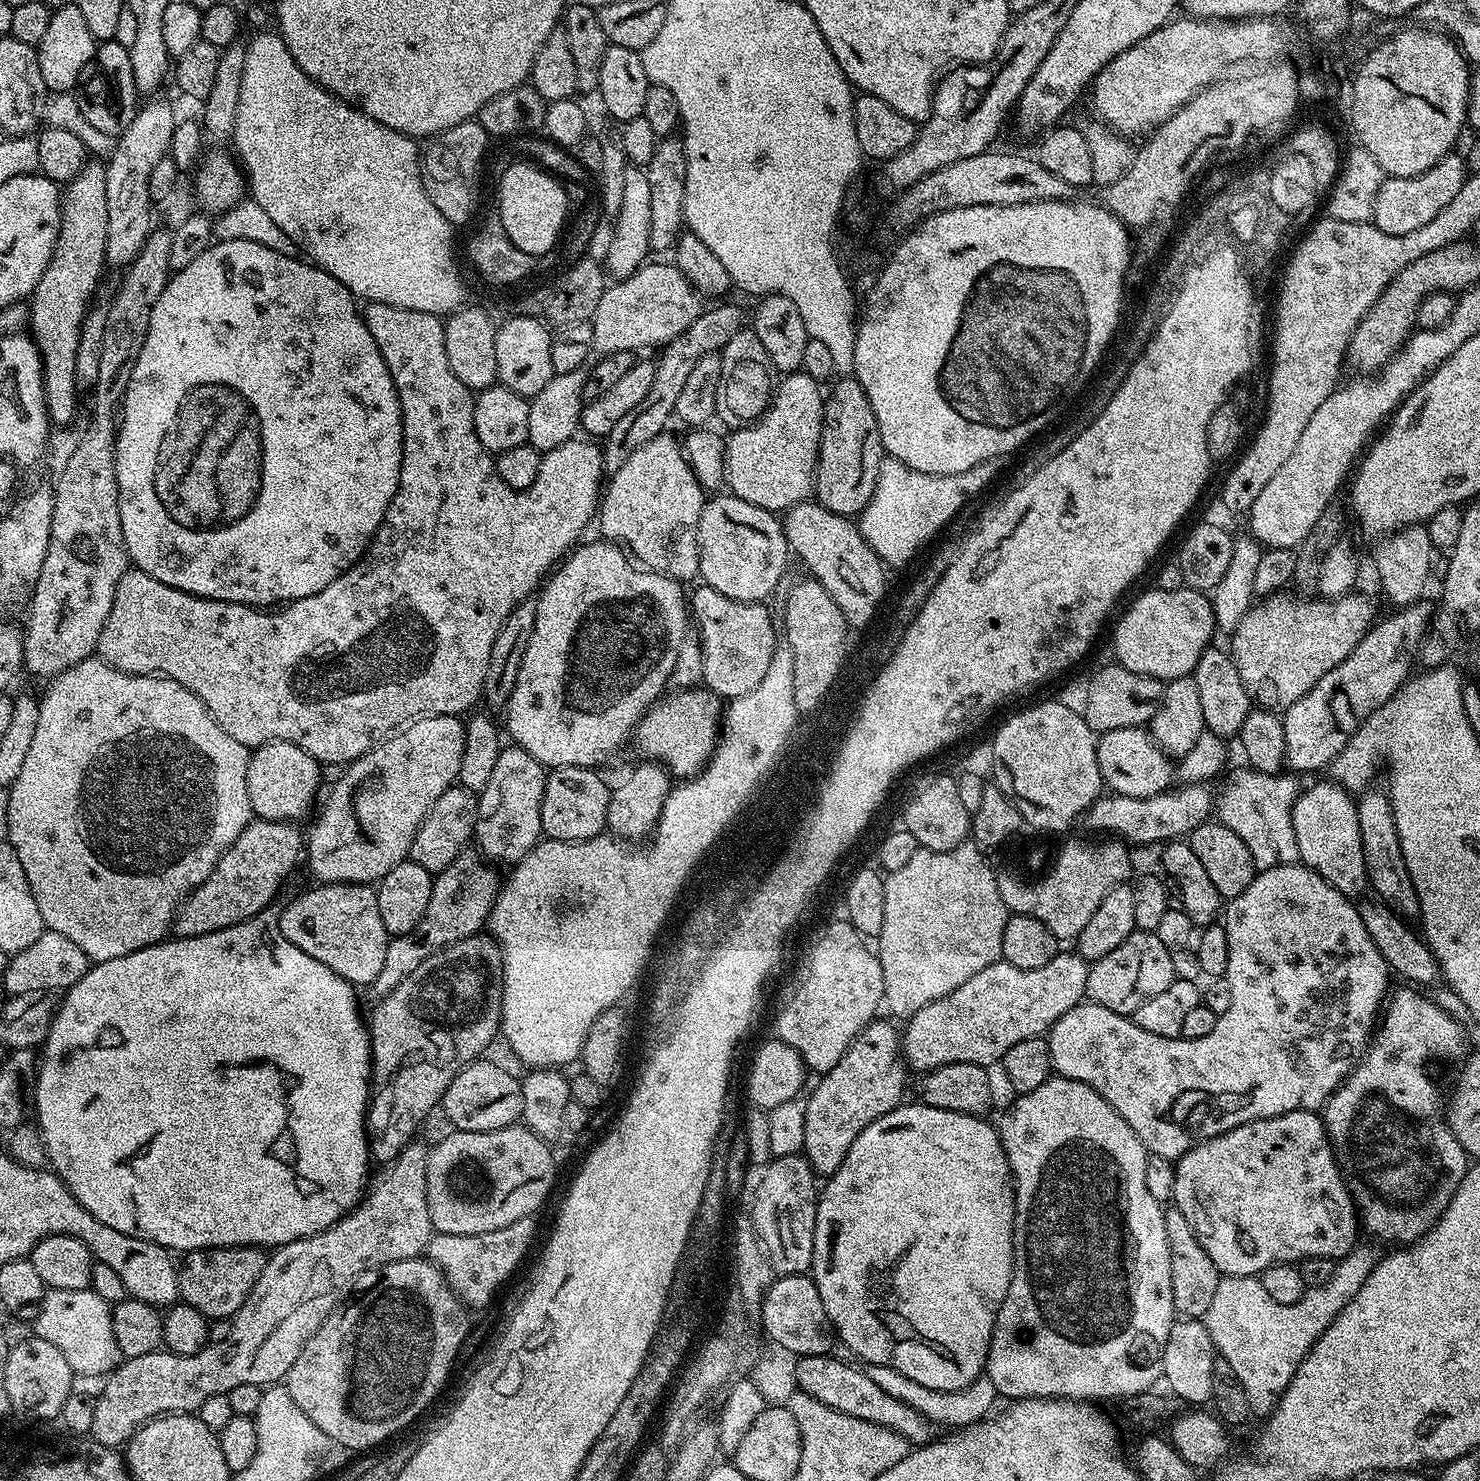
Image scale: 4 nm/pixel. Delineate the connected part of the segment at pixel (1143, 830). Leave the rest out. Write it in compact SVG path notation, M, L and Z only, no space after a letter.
M1204 782L1185 783L1175 790L1159 792L1150 798L1126 798L1106 794L1091 805L1082 822L1090 828L1110 828L1114 834L1119 833L1116 832L1119 828L1132 828L1132 833L1126 836L1127 843L1132 846L1171 842L1187 837L1199 824L1205 823L1213 815L1214 792L1208 787Z

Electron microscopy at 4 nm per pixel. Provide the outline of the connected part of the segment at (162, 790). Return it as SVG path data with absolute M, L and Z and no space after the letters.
M89 658L61 672L48 687L48 693L40 700L38 731L34 733L30 750L26 753L26 762L8 788L7 842L12 844L22 862L45 929L70 938L70 942L79 946L89 961L122 958L126 954L134 954L134 950L158 944L169 935L182 901L216 869L225 850L252 823L254 813L250 806L250 794L246 794L250 750L218 726L202 698L166 676L132 676L110 666L105 660Z

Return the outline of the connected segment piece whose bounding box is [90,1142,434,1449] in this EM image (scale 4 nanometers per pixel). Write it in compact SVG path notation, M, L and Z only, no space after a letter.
M419 1142L407 1144L385 1171L389 1172L377 1184L375 1181L360 1203L351 1212L341 1216L338 1223L330 1225L325 1232L303 1236L300 1240L282 1244L275 1249L268 1256L262 1278L254 1282L250 1298L246 1298L236 1315L231 1317L230 1334L222 1338L222 1342L209 1343L208 1347L198 1350L198 1354L193 1356L157 1350L150 1354L129 1356L117 1364L103 1377L104 1385L101 1386L100 1393L95 1393L91 1439L96 1439L95 1443L101 1448L119 1449L127 1445L128 1439L142 1425L148 1424L157 1416L196 1414L206 1398L214 1398L214 1394L226 1396L230 1390L234 1390L234 1386L272 1386L283 1381L290 1366L298 1362L298 1354L302 1354L306 1342L310 1342L314 1331L312 1311L315 1308L321 1308L321 1313L324 1314L333 1312L347 1297L361 1274L371 1268L399 1260L415 1260L425 1255L434 1235L430 1210L426 1206L427 1161L428 1148L425 1145L422 1146Z

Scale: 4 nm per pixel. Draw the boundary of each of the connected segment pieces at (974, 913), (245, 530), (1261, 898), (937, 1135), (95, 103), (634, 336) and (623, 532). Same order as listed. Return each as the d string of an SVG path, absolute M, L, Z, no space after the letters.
M972 842L941 852L920 848L902 870L884 876L886 907L878 937L878 955L884 979L884 1004L894 1015L911 1018L922 1006L946 998L962 982L974 978L978 970L986 970L986 966L1002 959L1002 934L1006 934L1010 913L1002 902L997 873L992 873L988 860Z
M227 238L221 240L221 244L219 242L209 244L205 252L198 254L198 258L190 262L190 266L186 266L169 279L166 290L162 290L162 298L158 298L158 303L154 305L154 314L150 314L150 330L146 334L142 354L138 354L134 374L130 374L130 386L126 386L122 419L119 421L116 434L116 477L118 478L118 510L122 514L122 538L128 551L129 561L146 574L150 574L150 578L158 582L166 582L166 586L174 586L192 596L201 596L203 600L225 600L231 604L249 606L280 606L285 602L310 598L310 594L318 594L318 590L326 590L326 586L330 586L334 578L338 578L345 570L353 568L359 562L376 536L381 522L386 518L386 510L398 490L402 470L404 423L400 409L400 395L396 393L394 378L390 378L390 370L378 350L378 342L374 342L374 334L366 330L366 322L358 307L357 297L353 296L346 286L342 286L338 278L324 272L307 259L278 254L278 250L270 250L270 246L258 246L258 242L253 240Z
M1299 862L1294 864L1283 864L1282 866L1274 866L1257 871L1256 877L1250 882L1250 886L1246 886L1246 890L1242 890L1242 894L1231 897L1227 901L1226 907L1222 912L1222 923L1226 930L1226 940L1230 942L1230 962L1226 966L1224 976L1230 982L1232 993L1230 994L1230 1006L1226 1010L1226 1014L1222 1014L1216 1018L1214 1022L1214 1030L1210 1030L1210 1034L1205 1034L1203 1038L1194 1038L1193 1040L1185 1040L1183 1038L1162 1038L1158 1034L1150 1034L1150 1030L1142 1030L1142 1026L1138 1026L1127 1016L1119 1016L1114 1014L1114 1010L1106 1010L1106 1006L1098 1006L1091 1002L1081 1002L1078 1006L1074 1006L1074 1010L1066 1010L1066 1014L1062 1014L1062 1018L1058 1018L1058 1022L1047 1033L1046 1039L1050 1046L1050 1058L1052 1059L1052 1067L1055 1075L1065 1076L1071 1080L1082 1082L1086 1086L1090 1086L1098 1094L1102 1094L1102 1098L1106 1098L1110 1102L1110 1106L1114 1106L1114 1110L1118 1110L1118 1114L1122 1114L1122 1118L1126 1118L1126 1122L1130 1126L1130 1130L1134 1130L1134 1134L1138 1134L1138 1138L1143 1142L1144 1147L1154 1156L1165 1156L1167 1160L1173 1162L1180 1159L1189 1148L1195 1148L1197 1144L1203 1140L1209 1140L1215 1136L1221 1136L1223 1132L1234 1130L1238 1126L1242 1126L1251 1120L1265 1120L1266 1118L1274 1118L1281 1116L1287 1112L1302 1112L1305 1110L1320 1110L1328 1103L1328 1099L1336 1092L1339 1084L1345 1080L1352 1071L1356 1069L1357 1064L1363 1058L1365 1052L1368 1051L1373 1035L1378 1027L1378 1017L1381 1015L1382 1009L1386 1004L1386 997L1389 995L1388 976L1390 977L1390 969L1388 963L1382 958L1382 954L1378 954L1378 946L1374 946L1374 938L1370 938L1370 934L1366 934L1366 926L1360 917L1359 907L1353 903L1349 897L1340 892L1333 884L1326 882L1326 878L1322 878L1315 870L1308 868L1305 864Z
M919 1102L901 1103L899 1108L870 1122L854 1146L846 1154L842 1166L833 1176L827 1177L816 1205L816 1229L814 1230L814 1254L810 1275L818 1286L822 1306L833 1333L856 1356L864 1359L865 1365L877 1364L898 1370L910 1382L926 1386L930 1390L962 1390L970 1386L985 1371L988 1351L994 1334L994 1322L998 1310L1010 1290L1014 1270L1014 1214L1016 1213L1016 1185L1012 1182L1012 1167L1006 1158L1006 1150L1000 1141L999 1131L987 1124L987 1119L958 1114L950 1110L931 1108Z
M116 39L97 43L94 64L95 67L100 67L100 72L94 73L92 77L89 75L88 85L86 80L78 92L80 109L86 122L90 122L90 126L97 130L102 130L102 134L113 138L119 138L126 130L126 126L130 126L130 122L136 117L138 107L138 93L128 50L129 48L122 46Z
M645 262L638 271L609 283L604 289L592 325L592 356L599 358L619 352L639 353L639 348L656 348L671 342L698 318L702 297L681 274L675 263Z
M668 435L650 438L646 446L638 446L638 450L634 450L634 454L630 454L630 458L626 458L626 462L611 473L598 505L598 524L600 520L600 532L604 535L601 537L605 541L623 542L627 551L649 572L681 582L695 581L700 575L698 522L702 518L706 489L700 485L694 470L688 465L681 441Z

